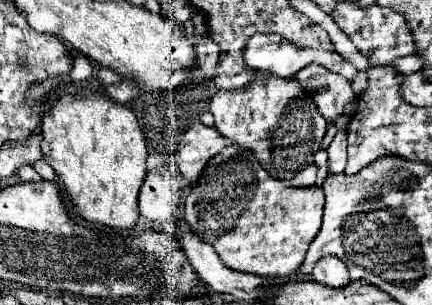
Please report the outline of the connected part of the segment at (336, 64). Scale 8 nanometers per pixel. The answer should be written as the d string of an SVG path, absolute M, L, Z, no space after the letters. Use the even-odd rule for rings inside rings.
M256 33L250 43L248 43L248 49L244 51L244 59L246 63L254 69L254 71L262 71L262 73L270 73L274 77L292 77L294 73L298 73L300 69L316 63L316 65L322 65L324 69L330 69L332 73L340 73L344 75L346 79L354 77L358 71L354 69L354 65L350 65L350 71L348 71L348 63L336 53L336 51L318 51L318 49L298 49L294 43L286 41L284 37L280 35L266 35L266 33Z

